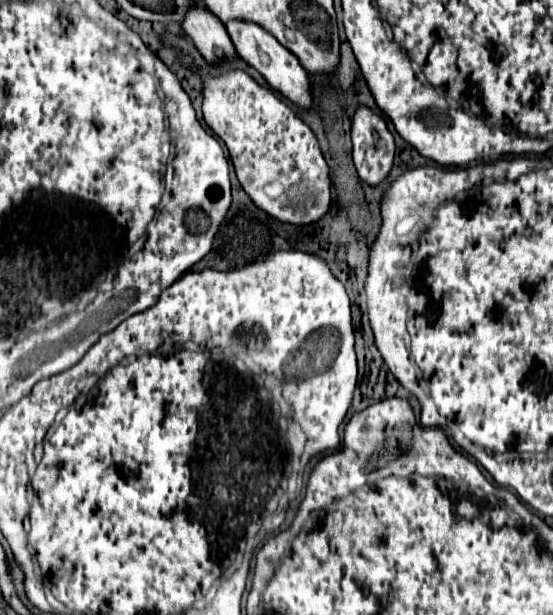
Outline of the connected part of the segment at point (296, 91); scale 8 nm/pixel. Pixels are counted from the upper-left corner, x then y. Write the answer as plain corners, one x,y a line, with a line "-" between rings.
230,20
226,24
226,28
228,28
228,34
230,34
238,54
252,68
256,68
274,90
278,90
282,96
286,96
290,102
294,102
298,108
304,108
304,110
312,108
314,98
312,98
312,88
310,88
308,74
306,74
306,70
300,66
298,58
290,50
286,50
282,44
278,44
278,40
274,40
264,28
260,28
256,24
240,22
240,20

